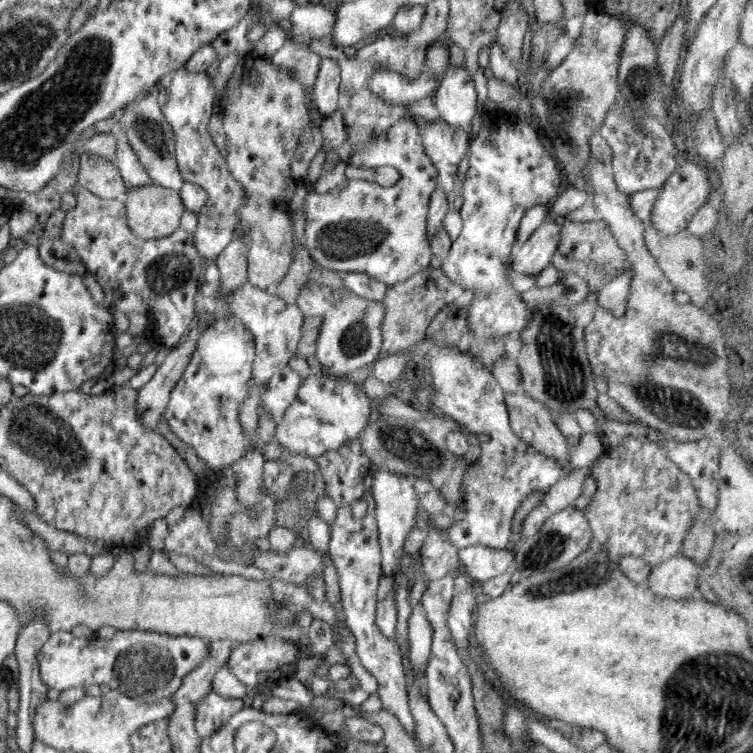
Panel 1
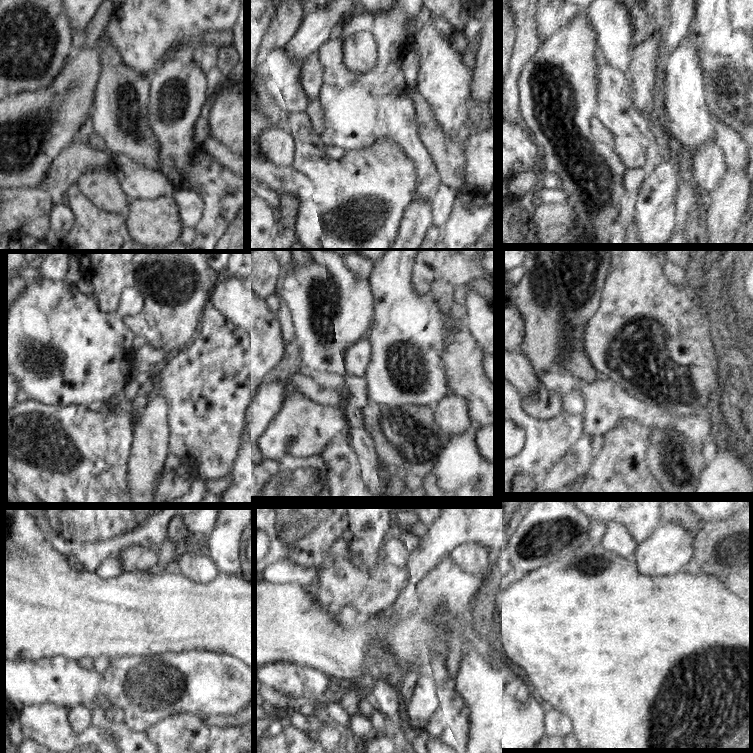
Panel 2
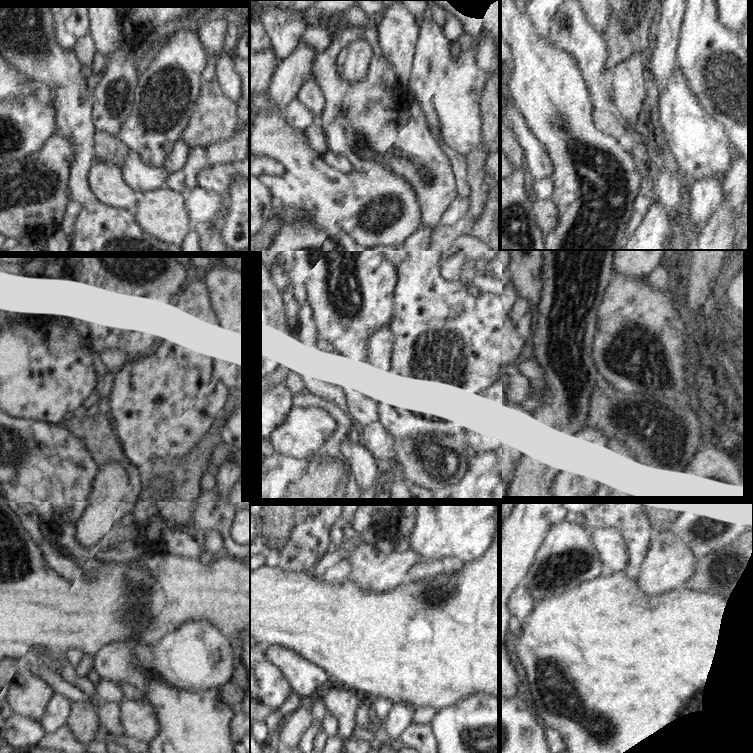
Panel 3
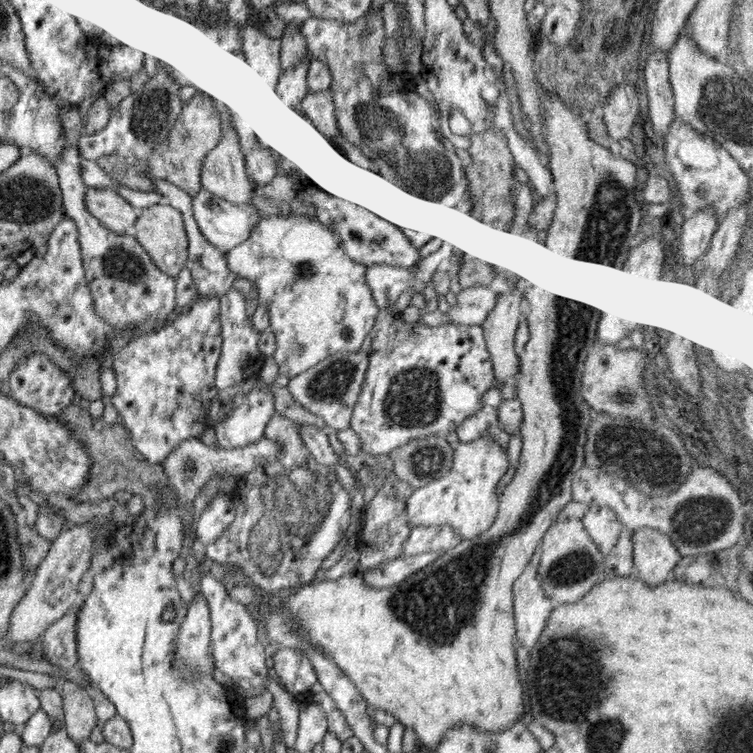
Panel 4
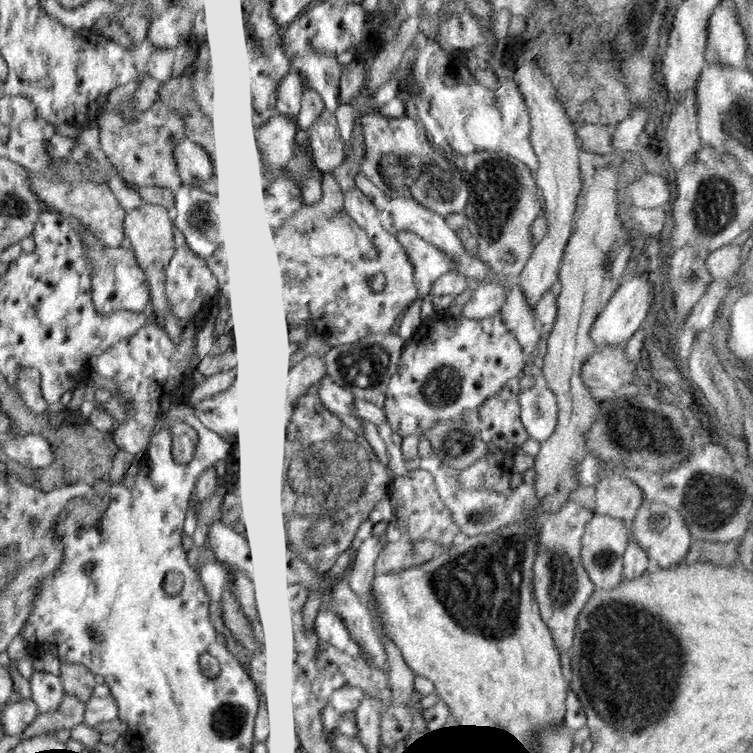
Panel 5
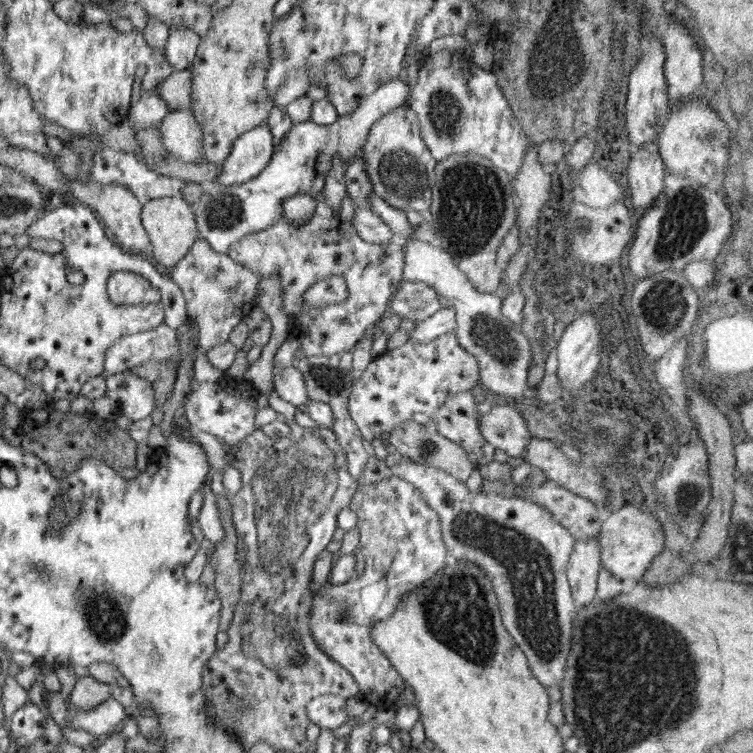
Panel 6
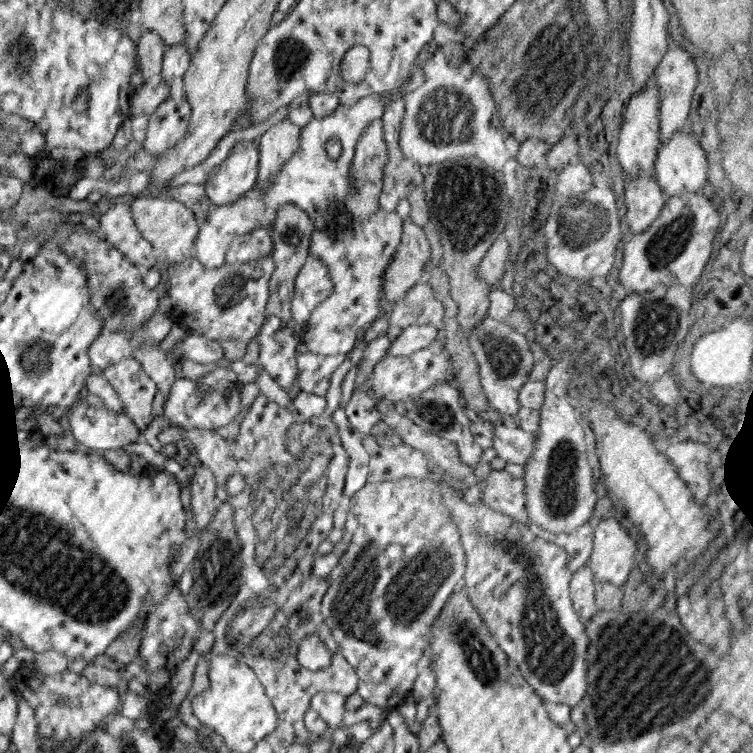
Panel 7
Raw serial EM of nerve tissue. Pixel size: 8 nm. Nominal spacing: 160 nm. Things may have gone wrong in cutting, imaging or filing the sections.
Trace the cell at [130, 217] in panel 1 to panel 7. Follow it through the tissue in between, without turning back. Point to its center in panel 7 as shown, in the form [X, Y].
[168, 225]

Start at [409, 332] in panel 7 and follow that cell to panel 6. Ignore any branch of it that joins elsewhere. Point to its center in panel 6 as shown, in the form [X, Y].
[444, 320]

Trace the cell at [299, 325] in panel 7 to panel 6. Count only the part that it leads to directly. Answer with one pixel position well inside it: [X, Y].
[330, 292]

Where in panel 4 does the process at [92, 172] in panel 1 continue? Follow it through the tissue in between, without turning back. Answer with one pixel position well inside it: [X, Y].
[110, 209]

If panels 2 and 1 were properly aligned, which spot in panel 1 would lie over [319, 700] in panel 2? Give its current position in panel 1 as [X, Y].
[310, 683]

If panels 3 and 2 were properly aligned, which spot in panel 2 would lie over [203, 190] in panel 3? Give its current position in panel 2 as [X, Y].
[202, 197]

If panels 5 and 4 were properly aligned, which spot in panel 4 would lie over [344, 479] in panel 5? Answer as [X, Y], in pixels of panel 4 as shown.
[307, 506]

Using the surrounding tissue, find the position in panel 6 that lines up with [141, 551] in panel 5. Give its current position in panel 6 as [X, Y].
[151, 558]

